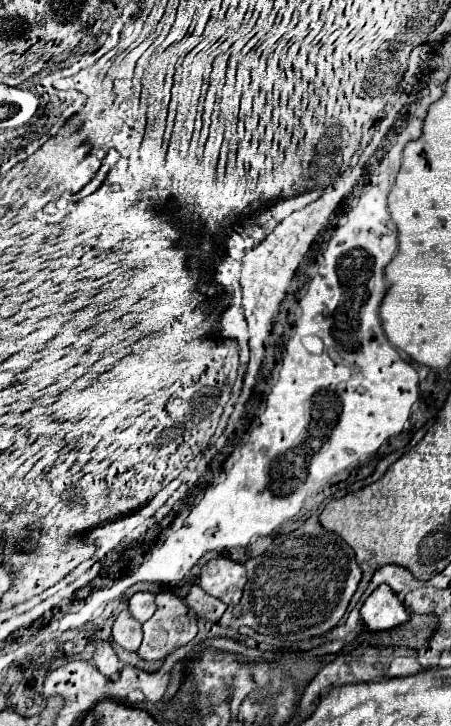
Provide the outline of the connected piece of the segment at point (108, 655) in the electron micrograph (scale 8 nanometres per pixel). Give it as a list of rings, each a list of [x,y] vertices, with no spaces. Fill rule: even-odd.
[[[98,641],[96,643],[92,661],[94,661],[96,669],[106,677],[114,677],[122,667],[122,663],[118,661],[118,657],[116,657],[116,653],[114,653],[114,649],[108,641]]]

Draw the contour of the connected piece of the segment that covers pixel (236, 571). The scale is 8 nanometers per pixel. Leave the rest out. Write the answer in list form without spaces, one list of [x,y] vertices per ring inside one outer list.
[[[218,557],[202,567],[198,585],[208,595],[222,599],[226,605],[238,605],[244,583],[246,583],[246,567],[232,559]]]

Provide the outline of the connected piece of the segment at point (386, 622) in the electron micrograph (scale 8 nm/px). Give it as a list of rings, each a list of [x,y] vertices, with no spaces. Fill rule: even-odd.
[[[380,585],[362,605],[360,617],[370,631],[386,631],[408,621],[408,611],[402,601],[392,595],[388,585]]]

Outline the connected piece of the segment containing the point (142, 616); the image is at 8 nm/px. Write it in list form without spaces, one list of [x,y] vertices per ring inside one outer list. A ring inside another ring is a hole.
[[[136,593],[136,595],[132,595],[132,599],[128,601],[128,611],[132,613],[132,617],[138,619],[140,623],[146,623],[156,611],[154,597],[156,597],[154,593]]]

